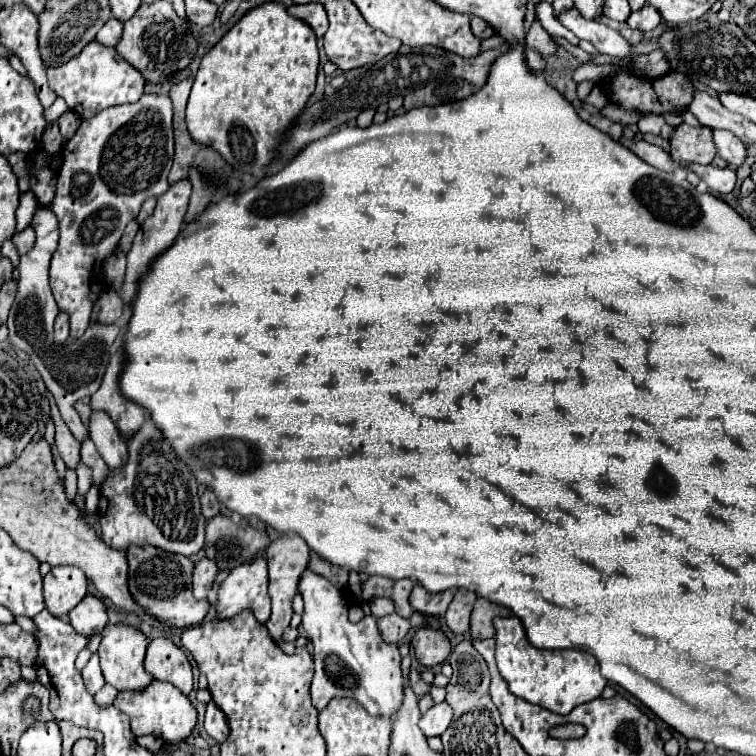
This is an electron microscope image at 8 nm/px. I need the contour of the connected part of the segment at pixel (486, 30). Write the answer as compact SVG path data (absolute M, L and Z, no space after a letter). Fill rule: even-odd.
M472 17L472 33L480 39L488 39L492 35L496 35L496 29L492 29L492 25L488 25L484 19L480 17Z

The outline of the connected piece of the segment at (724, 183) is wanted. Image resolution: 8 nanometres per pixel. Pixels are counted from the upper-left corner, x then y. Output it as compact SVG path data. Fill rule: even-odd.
M688 165L702 181L708 183L710 193L730 193L736 185L736 171L730 167L716 167L716 165Z

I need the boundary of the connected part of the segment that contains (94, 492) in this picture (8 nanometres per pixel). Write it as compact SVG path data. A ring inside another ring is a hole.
M92 485L85 495L85 513L86 515L93 515L98 512L99 490Z

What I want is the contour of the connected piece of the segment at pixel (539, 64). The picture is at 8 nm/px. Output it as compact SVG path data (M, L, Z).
M526 47L526 65L532 73L542 73L546 69L546 61L540 57L540 53L534 53Z

